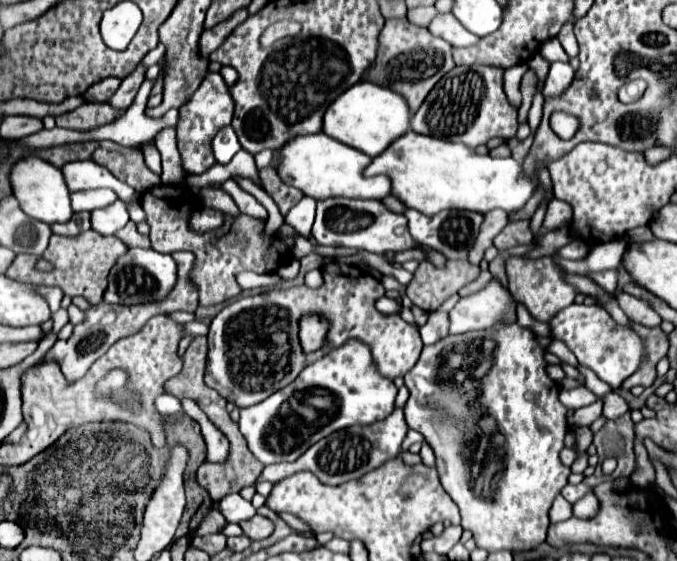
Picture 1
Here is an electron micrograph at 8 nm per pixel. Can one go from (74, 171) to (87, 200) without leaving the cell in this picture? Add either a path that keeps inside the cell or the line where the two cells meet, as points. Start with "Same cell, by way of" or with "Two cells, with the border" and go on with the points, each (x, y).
Two cells, with the border (72, 193), (84, 192), (85, 190), (96, 190), (99, 188), (108, 188), (113, 190), (113, 192), (117, 194), (118, 199)

